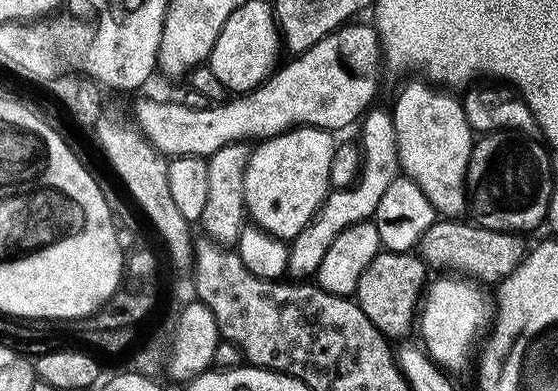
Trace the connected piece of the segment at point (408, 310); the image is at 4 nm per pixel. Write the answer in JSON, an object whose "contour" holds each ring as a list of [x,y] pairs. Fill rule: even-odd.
{"contour":[[[383,252],[376,260],[372,260],[368,272],[360,276],[356,295],[358,307],[364,312],[364,316],[368,316],[368,320],[372,320],[372,324],[376,324],[379,332],[386,335],[387,339],[406,340],[409,339],[406,337],[413,330],[415,333],[416,319],[420,314],[420,303],[423,301],[424,291],[428,286],[426,273],[428,273],[428,267],[417,253]]]}

